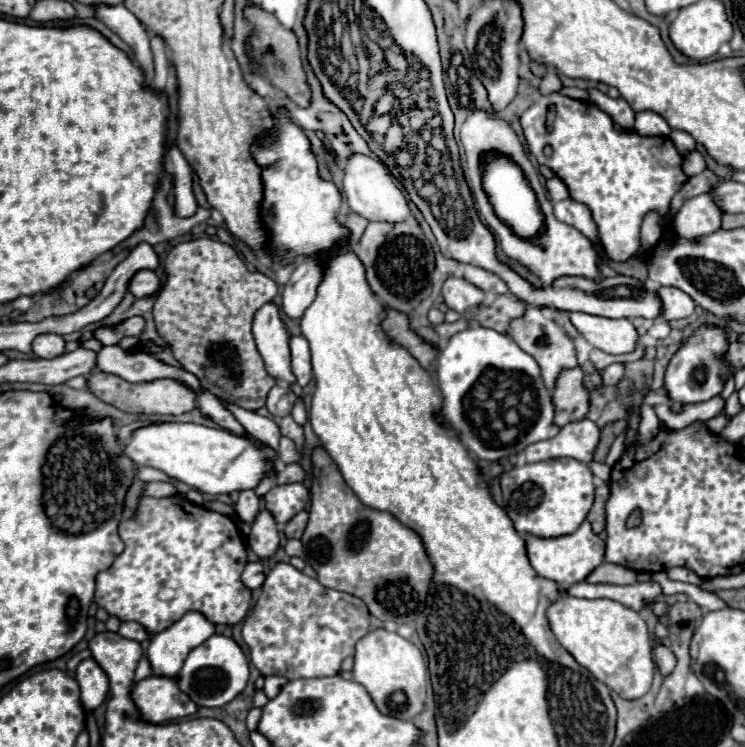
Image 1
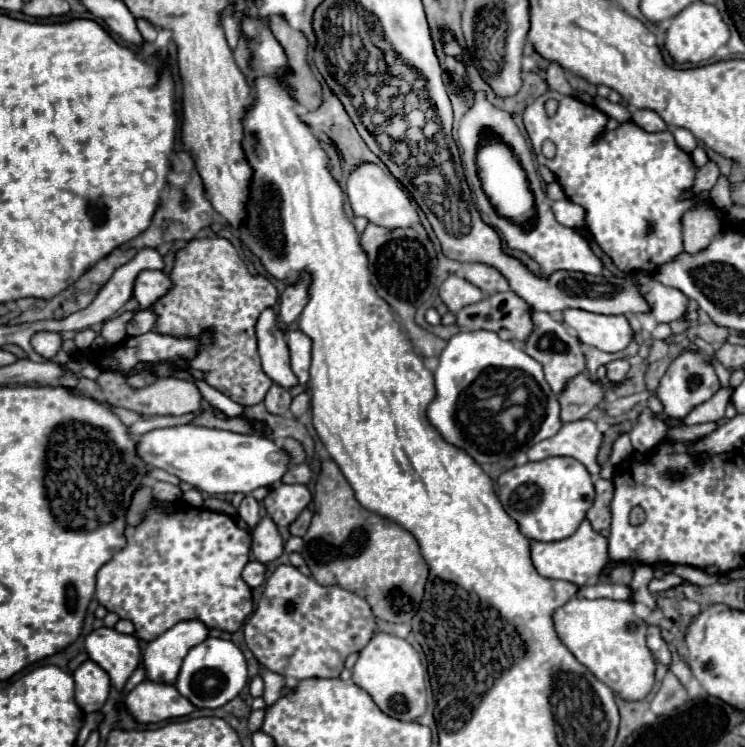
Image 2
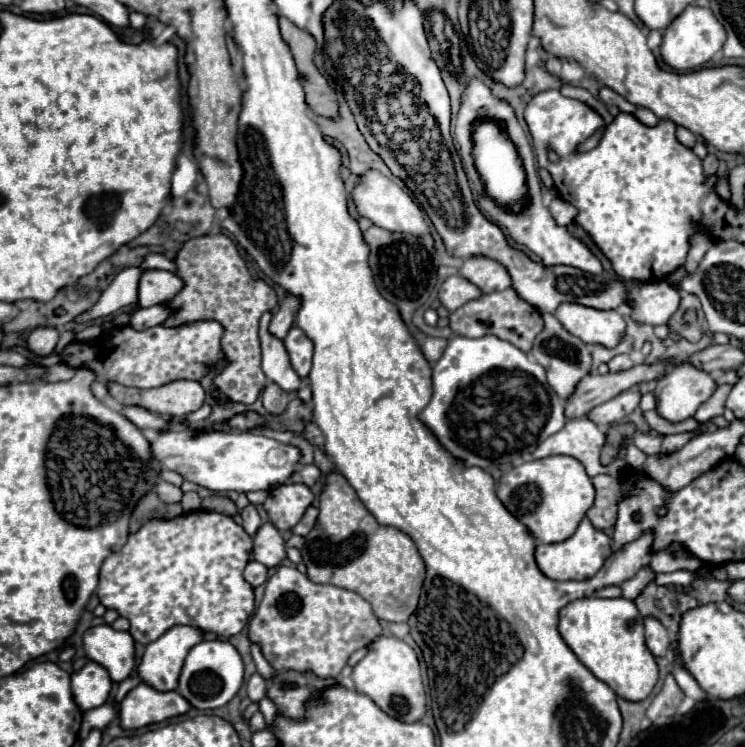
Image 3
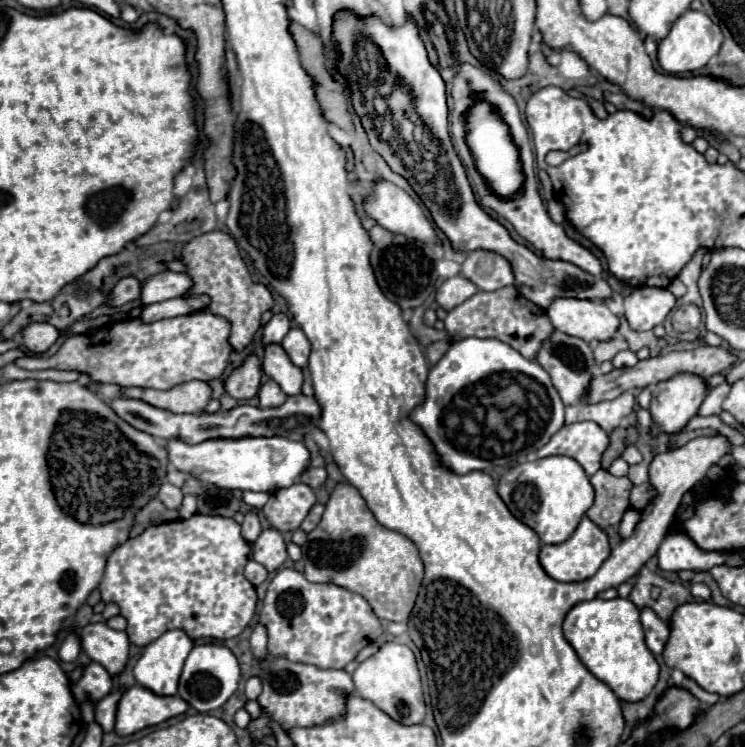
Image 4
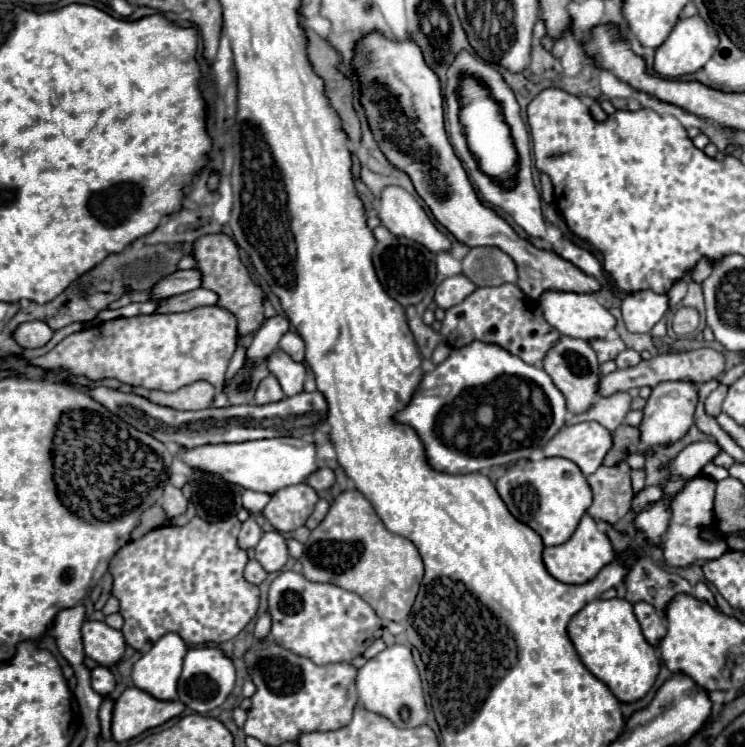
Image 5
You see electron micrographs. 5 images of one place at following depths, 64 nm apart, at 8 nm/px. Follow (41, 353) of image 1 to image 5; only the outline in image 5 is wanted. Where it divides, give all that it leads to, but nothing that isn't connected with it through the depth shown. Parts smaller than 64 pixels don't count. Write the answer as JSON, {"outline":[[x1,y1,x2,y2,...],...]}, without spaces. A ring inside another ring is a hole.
{"outline":[[24,322,16,328,14,340,22,348,42,348,54,336,54,330,46,322]]}

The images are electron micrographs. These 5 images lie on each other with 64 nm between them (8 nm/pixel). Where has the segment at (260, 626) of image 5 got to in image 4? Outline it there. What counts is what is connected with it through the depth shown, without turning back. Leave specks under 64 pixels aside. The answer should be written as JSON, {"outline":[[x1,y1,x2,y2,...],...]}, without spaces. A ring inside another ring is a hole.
{"outline":[[260,624,254,628,254,632,250,636,250,648,252,648,254,660,262,662,266,656,266,632,264,632,264,628,260,628]]}

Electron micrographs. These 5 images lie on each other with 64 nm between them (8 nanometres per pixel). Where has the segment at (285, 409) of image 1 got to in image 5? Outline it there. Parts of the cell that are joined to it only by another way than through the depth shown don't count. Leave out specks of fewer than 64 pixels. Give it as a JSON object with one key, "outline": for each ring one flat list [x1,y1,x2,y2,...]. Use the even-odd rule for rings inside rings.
{"outline":[[274,376,264,378,256,388,256,404,260,404,260,406,280,402,282,398,284,398,284,392,282,392,282,388]]}

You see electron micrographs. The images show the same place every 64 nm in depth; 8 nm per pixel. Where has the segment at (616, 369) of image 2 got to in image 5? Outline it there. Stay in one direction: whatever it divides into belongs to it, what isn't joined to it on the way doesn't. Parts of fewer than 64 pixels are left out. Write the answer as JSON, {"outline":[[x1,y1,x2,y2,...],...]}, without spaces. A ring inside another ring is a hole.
{"outline":[[624,350,624,352,620,352,618,356,616,356,616,366,618,368,630,368,630,366,636,366,638,362,640,362,642,358,640,358,640,354,636,352,636,350]]}

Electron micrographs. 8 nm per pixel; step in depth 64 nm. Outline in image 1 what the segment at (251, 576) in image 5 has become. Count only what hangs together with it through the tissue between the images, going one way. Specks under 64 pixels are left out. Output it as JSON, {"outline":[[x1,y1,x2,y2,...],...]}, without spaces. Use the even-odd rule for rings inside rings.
{"outline":[[248,562,244,572,242,572,242,582,254,590,254,588,260,588,262,582,264,582,264,568,260,562]]}

